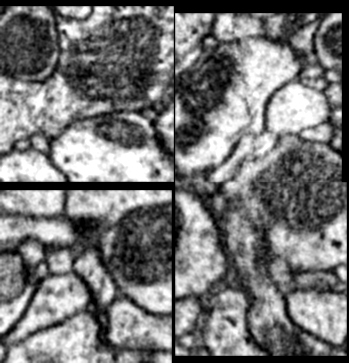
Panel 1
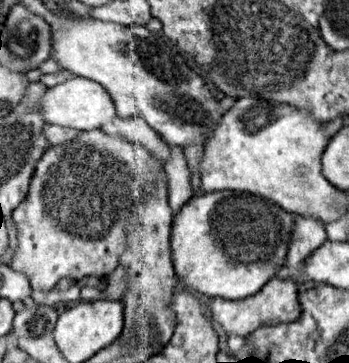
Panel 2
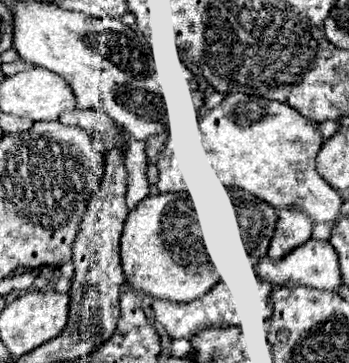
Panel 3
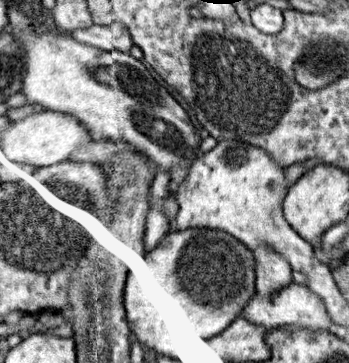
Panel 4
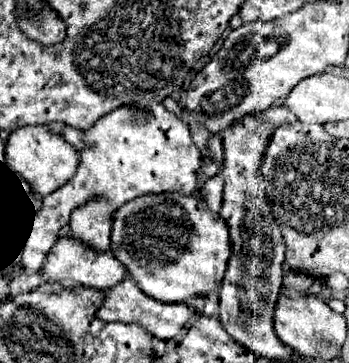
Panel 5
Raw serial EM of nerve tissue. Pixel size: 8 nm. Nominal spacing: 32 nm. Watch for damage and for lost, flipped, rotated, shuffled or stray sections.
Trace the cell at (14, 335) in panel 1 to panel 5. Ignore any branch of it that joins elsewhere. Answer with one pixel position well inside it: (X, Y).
(68, 258)

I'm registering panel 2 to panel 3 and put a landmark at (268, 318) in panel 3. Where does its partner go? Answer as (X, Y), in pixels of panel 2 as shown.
(298, 319)

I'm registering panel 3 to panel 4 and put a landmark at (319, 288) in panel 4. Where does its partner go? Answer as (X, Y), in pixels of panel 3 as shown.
(337, 242)

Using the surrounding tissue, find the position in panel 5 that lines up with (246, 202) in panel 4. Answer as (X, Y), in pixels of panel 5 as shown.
(120, 162)

